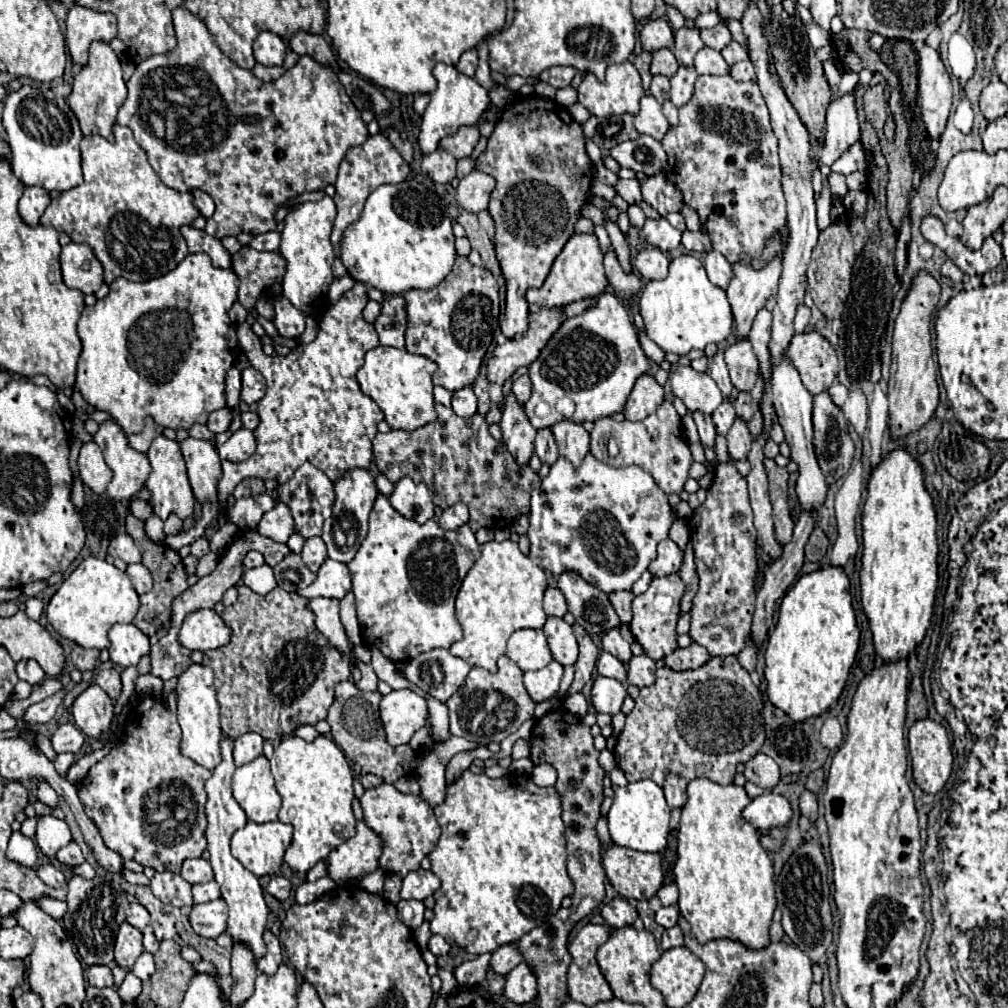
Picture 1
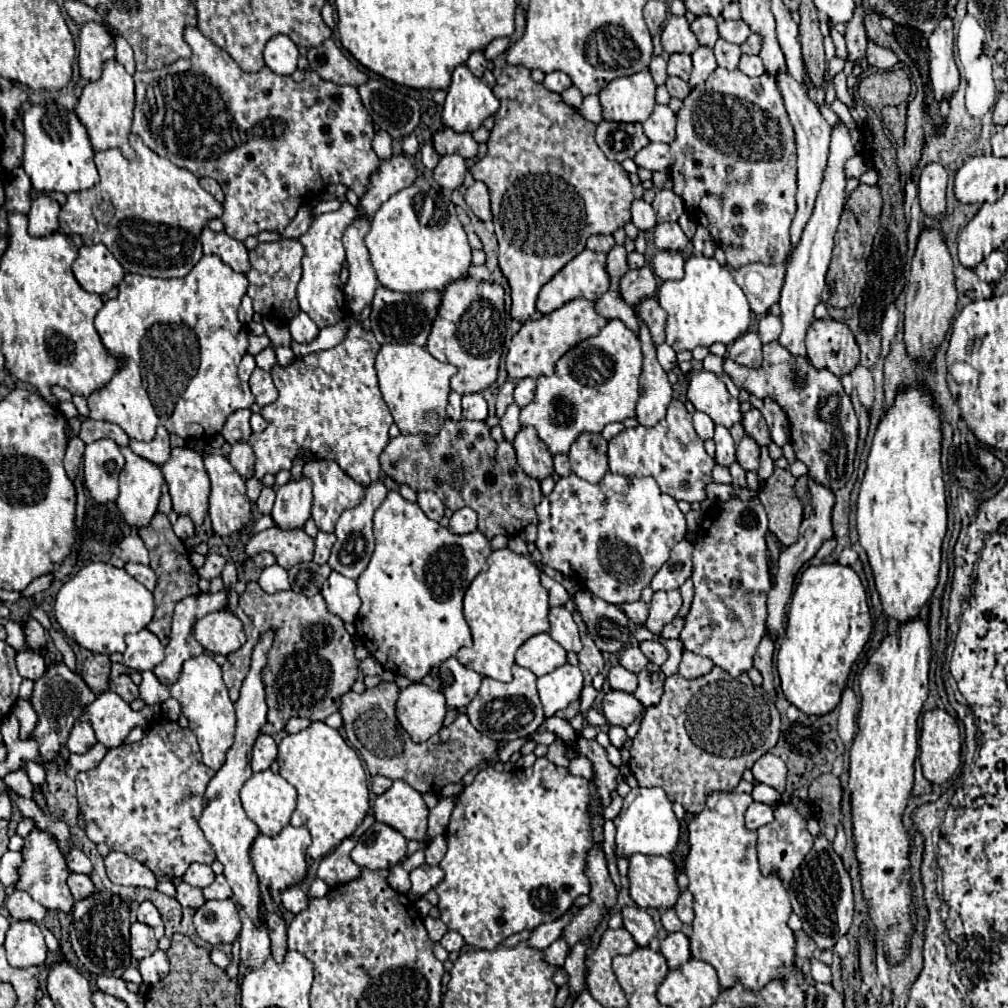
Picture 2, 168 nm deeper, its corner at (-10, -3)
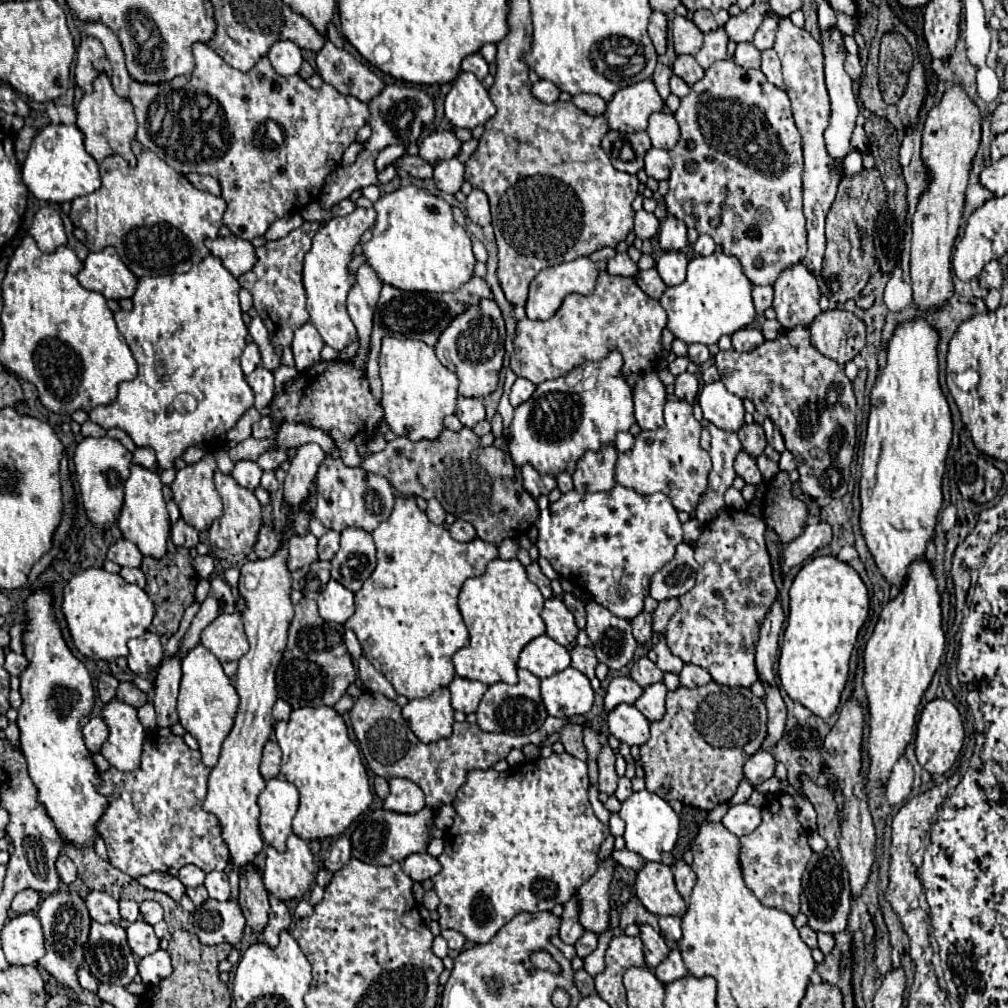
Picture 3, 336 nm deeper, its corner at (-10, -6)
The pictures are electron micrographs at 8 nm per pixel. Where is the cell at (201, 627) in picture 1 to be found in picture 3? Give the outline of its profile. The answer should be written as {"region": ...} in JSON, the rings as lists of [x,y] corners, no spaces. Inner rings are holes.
{"region":[[[238,612],[222,614],[210,622],[200,640],[220,662],[240,660],[248,652],[248,638],[242,628],[242,618]]]}

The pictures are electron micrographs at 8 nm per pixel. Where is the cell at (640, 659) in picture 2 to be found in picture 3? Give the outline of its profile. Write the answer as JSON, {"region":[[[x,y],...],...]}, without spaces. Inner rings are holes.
{"region":[[[640,658],[638,662],[632,664],[630,676],[632,676],[642,688],[648,688],[648,686],[652,686],[652,684],[656,684],[656,682],[662,682],[664,672],[662,672],[650,658]]]}

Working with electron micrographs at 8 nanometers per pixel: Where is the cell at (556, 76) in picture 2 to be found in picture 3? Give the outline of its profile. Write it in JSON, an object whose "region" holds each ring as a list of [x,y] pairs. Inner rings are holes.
{"region":[[[538,80],[536,84],[532,84],[532,96],[538,98],[540,102],[544,102],[544,104],[552,104],[552,102],[558,100],[560,90],[548,80]]]}

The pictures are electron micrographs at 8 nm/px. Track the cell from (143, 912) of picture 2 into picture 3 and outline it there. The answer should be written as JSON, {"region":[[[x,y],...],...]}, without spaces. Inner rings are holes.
{"region":[[[144,900],[144,902],[140,904],[140,914],[142,914],[142,918],[144,918],[148,924],[156,924],[156,922],[160,922],[160,920],[164,918],[162,906],[160,906],[158,902],[154,902],[154,900]]]}

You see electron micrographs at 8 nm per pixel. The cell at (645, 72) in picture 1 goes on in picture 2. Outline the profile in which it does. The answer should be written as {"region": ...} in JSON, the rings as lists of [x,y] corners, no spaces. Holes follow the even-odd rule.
{"region":[[[652,57],[650,65],[648,65],[648,71],[652,73],[656,85],[664,85],[664,81],[668,77],[666,75],[666,59],[664,57]]]}

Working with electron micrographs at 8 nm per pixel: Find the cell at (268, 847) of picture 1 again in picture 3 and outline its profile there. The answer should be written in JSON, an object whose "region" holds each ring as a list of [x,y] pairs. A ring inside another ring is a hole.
{"region":[[[290,836],[288,838],[288,848],[286,852],[278,852],[274,850],[272,846],[268,846],[268,852],[266,852],[266,864],[264,864],[264,870],[262,870],[262,876],[264,876],[264,884],[266,884],[266,890],[272,892],[276,898],[280,900],[302,900],[306,896],[306,892],[310,890],[310,886],[314,884],[314,878],[316,878],[316,864],[314,864],[314,856],[310,852],[310,846],[306,840],[298,838],[298,836]]]}

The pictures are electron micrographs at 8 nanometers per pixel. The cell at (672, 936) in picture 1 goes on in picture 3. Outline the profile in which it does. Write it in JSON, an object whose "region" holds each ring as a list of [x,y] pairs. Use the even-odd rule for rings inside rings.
{"region":[[[672,950],[672,952],[668,954],[668,958],[666,958],[658,968],[654,968],[654,974],[656,974],[656,978],[658,978],[662,984],[670,984],[670,982],[674,982],[674,980],[680,980],[680,978],[688,976],[688,970],[686,970],[686,966],[684,966],[684,962],[682,962],[680,952],[678,952],[678,950]]]}

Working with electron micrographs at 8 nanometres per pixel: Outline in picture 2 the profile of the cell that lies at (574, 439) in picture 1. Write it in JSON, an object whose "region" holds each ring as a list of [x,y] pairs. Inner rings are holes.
{"region":[[[580,433],[572,443],[568,457],[572,471],[590,483],[598,483],[608,473],[606,439],[600,433]]]}

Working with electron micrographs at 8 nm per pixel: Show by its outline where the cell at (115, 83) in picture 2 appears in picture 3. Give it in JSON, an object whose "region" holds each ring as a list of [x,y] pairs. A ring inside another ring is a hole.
{"region":[[[100,74],[94,82],[94,92],[92,94],[84,94],[84,98],[80,100],[78,108],[76,108],[78,120],[76,126],[82,130],[84,134],[84,148],[86,152],[96,160],[102,162],[108,156],[122,156],[132,168],[136,166],[136,158],[130,150],[132,140],[136,138],[136,118],[134,118],[134,110],[130,102],[124,102],[124,98],[120,98],[110,84],[110,78]]]}

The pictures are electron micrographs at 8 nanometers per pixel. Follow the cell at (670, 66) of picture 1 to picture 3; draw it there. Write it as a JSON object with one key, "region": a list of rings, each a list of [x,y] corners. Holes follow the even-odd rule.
{"region":[[[678,56],[678,58],[674,60],[672,70],[674,70],[674,74],[680,76],[688,86],[696,84],[696,82],[702,80],[702,76],[704,76],[704,70],[702,70],[702,66],[694,60],[694,56]]]}

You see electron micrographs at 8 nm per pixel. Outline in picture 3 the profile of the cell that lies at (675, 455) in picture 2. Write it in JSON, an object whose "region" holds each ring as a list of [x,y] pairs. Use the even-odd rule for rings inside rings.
{"region":[[[672,398],[664,407],[664,426],[658,430],[642,430],[630,452],[618,454],[616,482],[636,490],[638,494],[664,492],[670,496],[678,512],[692,514],[698,506],[700,494],[708,486],[708,470],[712,468],[710,454],[700,448],[702,426],[693,416],[692,405]]]}

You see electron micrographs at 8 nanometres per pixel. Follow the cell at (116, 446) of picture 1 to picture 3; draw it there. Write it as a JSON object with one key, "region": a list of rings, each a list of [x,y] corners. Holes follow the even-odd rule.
{"region":[[[142,466],[130,468],[130,478],[126,482],[126,498],[124,508],[118,518],[118,528],[126,540],[136,544],[136,548],[142,552],[142,556],[150,558],[164,558],[168,552],[168,536],[170,536],[170,518],[166,510],[166,502],[162,496],[162,482],[160,476],[154,470],[144,470]]]}

